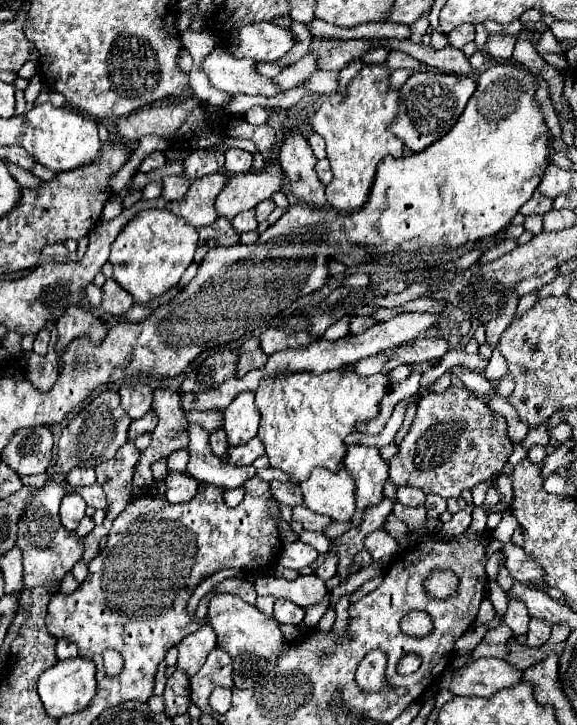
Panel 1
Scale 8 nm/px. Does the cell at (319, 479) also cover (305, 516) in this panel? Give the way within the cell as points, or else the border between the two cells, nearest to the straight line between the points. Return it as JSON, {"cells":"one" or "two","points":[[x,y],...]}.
{"cells":"two","points":[[302,504],[307,509],[311,509],[311,511],[321,515],[326,515],[332,520]]}

